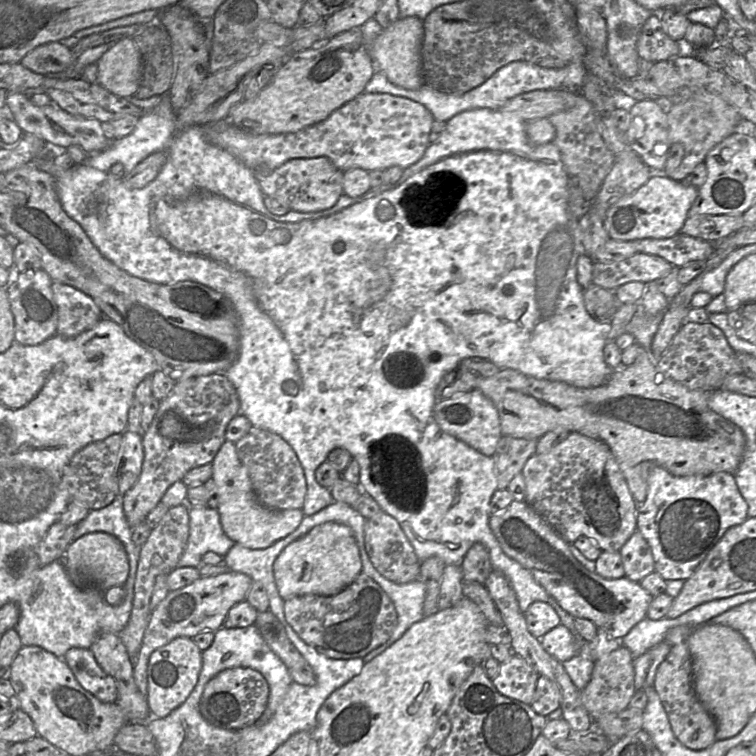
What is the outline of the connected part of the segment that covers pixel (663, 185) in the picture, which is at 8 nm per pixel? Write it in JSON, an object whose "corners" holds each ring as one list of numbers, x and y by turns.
{"corners":[[655,173,639,189,607,210,605,228,611,239,620,241,671,238,681,232,697,196,698,188,695,186,670,179,664,173]]}

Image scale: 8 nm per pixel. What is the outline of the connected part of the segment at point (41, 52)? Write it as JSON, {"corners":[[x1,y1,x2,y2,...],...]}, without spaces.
{"corners":[[60,41,48,42,28,52,20,63,29,70,47,75,68,69,76,56,70,48]]}

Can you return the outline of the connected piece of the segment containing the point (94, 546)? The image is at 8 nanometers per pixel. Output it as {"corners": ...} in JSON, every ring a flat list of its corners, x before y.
{"corners":[[106,532,89,533,71,542,63,556,63,564,69,577,78,587,93,585,105,591,123,586,129,575,129,559,122,542]]}

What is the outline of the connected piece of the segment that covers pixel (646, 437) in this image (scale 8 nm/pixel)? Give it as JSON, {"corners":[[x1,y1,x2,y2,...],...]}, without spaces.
{"corners":[[635,340,635,343,639,346,639,354,635,361,628,367,620,367,617,370,614,370,610,377,602,385,597,387,579,388,564,382,537,379,527,376,517,370,506,368,500,369,496,374,490,377,477,375,475,388,488,397,497,408,502,435,508,435,515,438,539,439,550,431,567,430,568,432,578,432,604,442,615,456,626,479,629,490,638,505,642,504,646,499,648,490,648,474,654,466,663,467,674,476,710,475,717,472,728,472,734,475,741,462,745,448,745,436,742,430,731,421,725,419,710,409,708,405,708,397,711,391,692,390,665,376,658,368,658,360,653,357,651,348,649,351,646,351,637,340]]}

